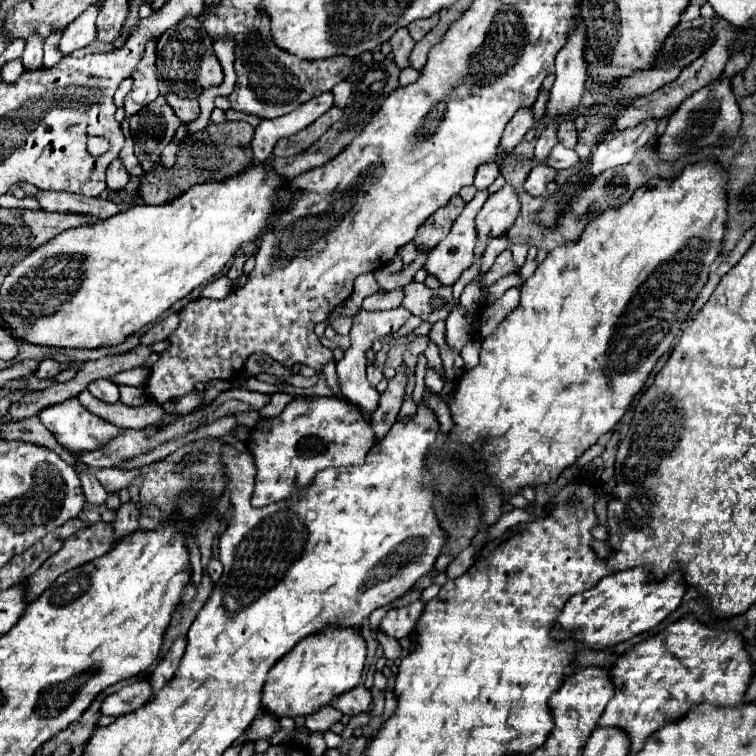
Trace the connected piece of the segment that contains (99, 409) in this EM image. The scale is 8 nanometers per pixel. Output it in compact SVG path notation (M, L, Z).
M84 390L76 398L80 400L80 404L86 410L90 410L92 414L96 414L100 418L106 418L108 422L112 422L118 428L146 428L150 424L160 422L166 414L162 410L162 406L156 406L156 404L144 404L138 408L130 408L122 402L106 404L106 402L100 402L98 398L94 398L88 390Z

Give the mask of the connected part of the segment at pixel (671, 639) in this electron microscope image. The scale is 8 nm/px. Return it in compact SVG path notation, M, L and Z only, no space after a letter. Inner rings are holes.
M684 616L618 658L612 668L616 694L600 716L598 726L620 726L630 736L630 752L638 752L650 734L668 720L684 716L694 704L740 704L750 678L752 662L748 662L744 642L740 642L736 630L716 630L694 616Z

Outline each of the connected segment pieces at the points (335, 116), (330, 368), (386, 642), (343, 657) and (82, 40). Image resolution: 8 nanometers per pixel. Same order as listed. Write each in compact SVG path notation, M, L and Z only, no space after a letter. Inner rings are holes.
M332 106L326 114L322 114L316 122L312 122L308 128L278 140L278 144L274 146L274 156L296 156L302 150L306 150L310 144L314 144L334 122L338 122L344 114L344 108Z
M328 362L328 364L322 368L322 372L326 374L326 378L328 378L328 386L334 390L334 396L340 396L340 398L342 398L340 388L338 388L338 382L336 382L336 364L334 364L334 362Z
M379 629L375 632L379 643L383 647L384 655L388 660L396 660L402 653L402 648L397 639L387 636Z
M360 628L324 630L324 634L316 634L316 638L304 638L300 646L294 646L270 670L262 692L262 706L276 716L296 718L312 714L322 704L332 702L332 698L360 684L364 660L366 660L366 642L362 638Z
M100 4L90 6L84 14L80 14L80 18L76 18L76 22L72 22L72 26L68 26L68 30L64 30L64 36L60 40L60 50L64 54L84 48L96 40L98 12L100 12Z

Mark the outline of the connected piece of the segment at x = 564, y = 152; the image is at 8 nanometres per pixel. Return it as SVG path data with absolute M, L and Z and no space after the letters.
M556 144L556 146L552 148L546 164L552 166L552 168L556 168L556 170L564 170L564 168L576 166L578 162L580 162L580 158L578 158L578 154L576 154L574 150L568 150L568 148L564 148L562 144Z

